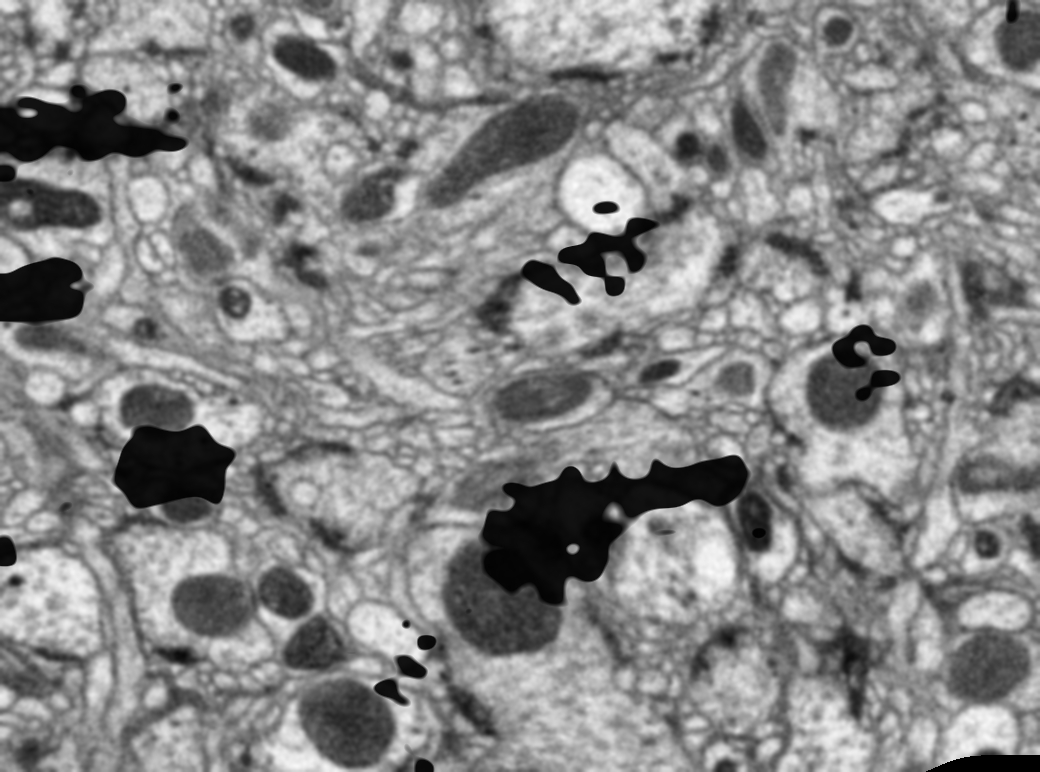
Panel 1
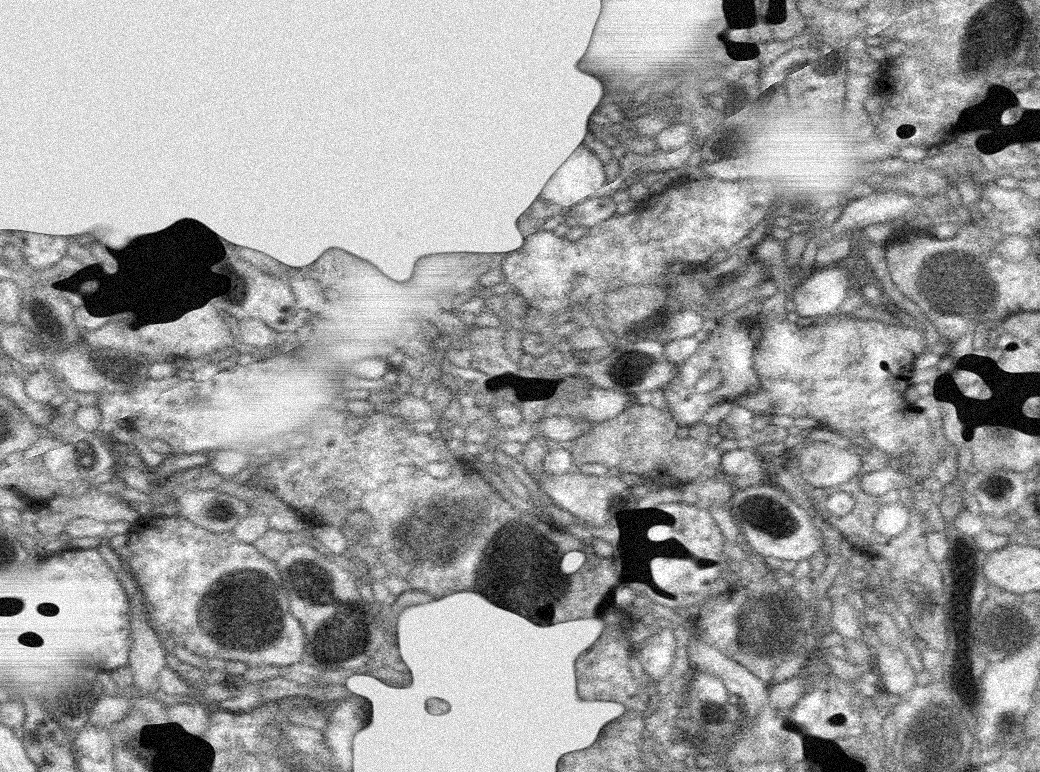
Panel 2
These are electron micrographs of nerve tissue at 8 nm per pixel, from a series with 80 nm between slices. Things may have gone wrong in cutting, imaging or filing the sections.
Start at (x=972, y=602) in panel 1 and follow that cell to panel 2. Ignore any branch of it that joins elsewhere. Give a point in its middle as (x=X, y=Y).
(x=1021, y=570)

